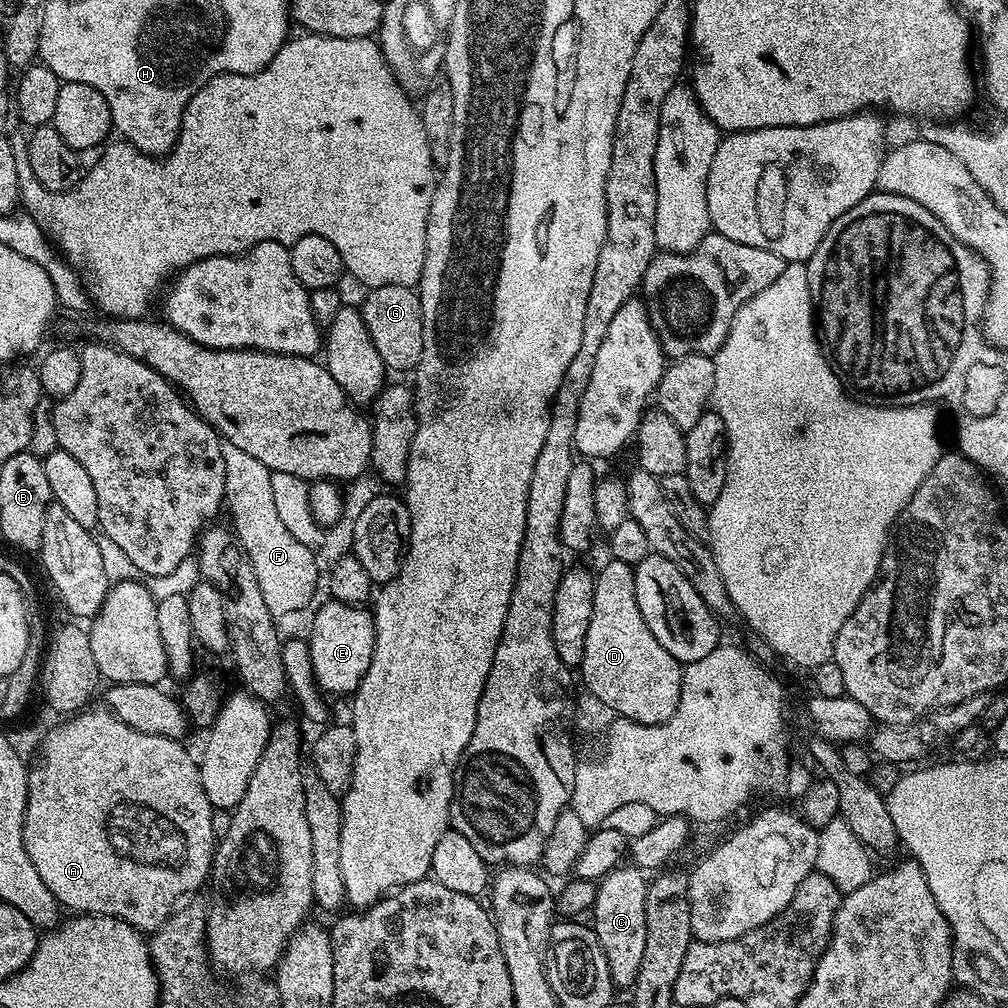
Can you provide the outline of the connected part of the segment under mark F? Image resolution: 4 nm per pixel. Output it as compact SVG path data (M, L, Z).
M221 440L220 445L222 446L222 462L224 462L226 471L225 505L227 511L230 510L233 533L241 548L250 558L254 576L258 580L258 586L261 587L262 598L265 599L270 614L277 620L283 620L284 617L304 609L312 600L316 582L320 577L320 571L315 563L315 551L294 539L281 521L274 503L272 472L269 468L263 466L258 458L244 453L243 450L234 445L234 442Z

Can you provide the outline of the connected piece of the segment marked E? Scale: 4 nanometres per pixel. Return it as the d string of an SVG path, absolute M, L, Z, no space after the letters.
M333 598L326 600L325 604L313 614L312 633L307 633L306 636L310 662L316 686L321 693L329 697L344 695L347 697L355 693L366 670L370 670L376 641L376 622L373 613L367 607L344 604Z

